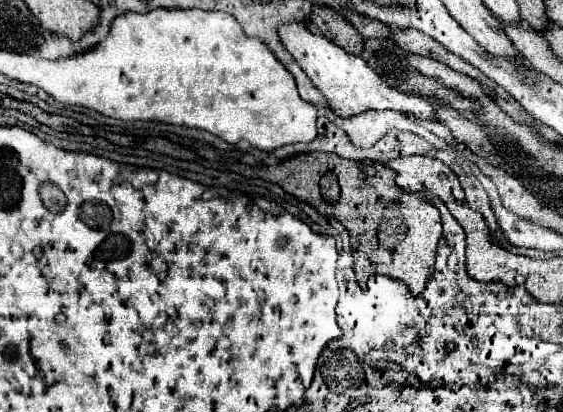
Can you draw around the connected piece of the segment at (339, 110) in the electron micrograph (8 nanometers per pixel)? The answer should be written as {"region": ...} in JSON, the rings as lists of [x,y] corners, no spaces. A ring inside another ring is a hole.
{"region":[[[284,23],[280,25],[278,33],[280,33],[280,41],[284,43],[284,47],[298,61],[298,65],[312,79],[312,83],[322,91],[322,95],[328,101],[328,107],[338,117],[352,117],[368,109],[376,109],[376,111],[390,109],[390,111],[400,111],[400,113],[414,113],[414,117],[422,121],[438,121],[428,101],[388,87],[360,57],[346,53],[338,45],[334,45],[328,37],[312,33],[302,23]]]}

